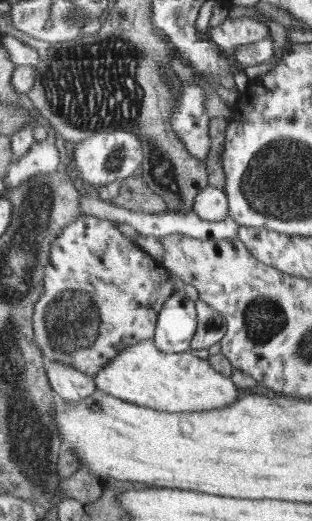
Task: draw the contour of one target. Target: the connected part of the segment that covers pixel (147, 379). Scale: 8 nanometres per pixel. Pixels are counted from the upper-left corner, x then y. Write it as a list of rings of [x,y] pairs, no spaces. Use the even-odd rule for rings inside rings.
[[[155,339],[141,341],[119,353],[95,375],[95,383],[113,397],[169,413],[225,409],[239,399],[239,387],[216,371],[208,359],[195,357],[189,351],[167,353],[157,347]]]

